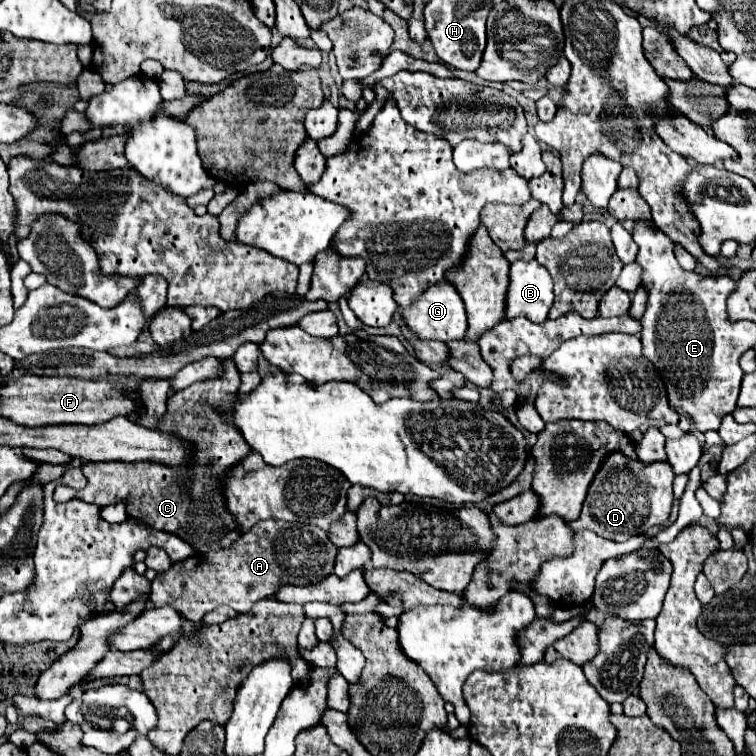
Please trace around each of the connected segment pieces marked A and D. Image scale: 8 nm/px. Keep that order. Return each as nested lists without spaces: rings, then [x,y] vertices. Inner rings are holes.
[[[283,520],[257,522],[247,534],[235,540],[229,548],[205,556],[205,570],[193,560],[193,568],[185,570],[191,560],[171,566],[169,572],[159,574],[151,584],[151,598],[155,606],[173,604],[175,610],[185,614],[187,620],[199,622],[203,614],[227,604],[237,612],[251,610],[255,602],[271,598],[281,586],[311,586],[333,574],[337,546],[329,540],[327,532],[317,526]]]
[[[613,452],[601,462],[601,470],[597,470],[583,502],[581,516],[575,522],[567,522],[567,526],[573,532],[593,530],[595,534],[617,542],[633,534],[643,534],[651,526],[667,522],[673,502],[673,478],[675,474],[669,462],[643,464],[621,452]]]

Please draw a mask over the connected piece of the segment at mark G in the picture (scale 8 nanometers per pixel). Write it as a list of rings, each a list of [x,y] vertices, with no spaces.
[[[443,280],[437,286],[427,288],[413,306],[399,310],[401,318],[405,320],[407,328],[417,334],[417,338],[423,340],[439,340],[439,342],[451,342],[455,338],[465,338],[467,332],[467,316],[465,316],[465,306],[463,300],[459,298],[457,290],[451,286],[451,282]]]

